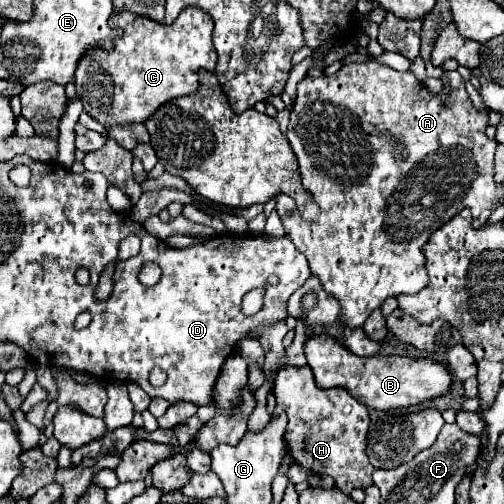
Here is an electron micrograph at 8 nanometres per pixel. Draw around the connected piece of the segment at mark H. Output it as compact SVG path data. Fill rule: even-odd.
M307 365L303 367L283 367L277 373L275 385L273 385L273 395L277 399L277 407L273 415L287 413L289 425L287 425L287 443L289 443L289 453L295 461L299 461L307 471L319 473L319 475L329 475L335 479L335 485L343 493L351 493L355 487L369 487L371 473L375 467L371 467L371 461L367 459L367 431L369 431L369 411L363 403L353 399L345 389L333 387L333 389L319 389L315 385L313 373L309 371Z

